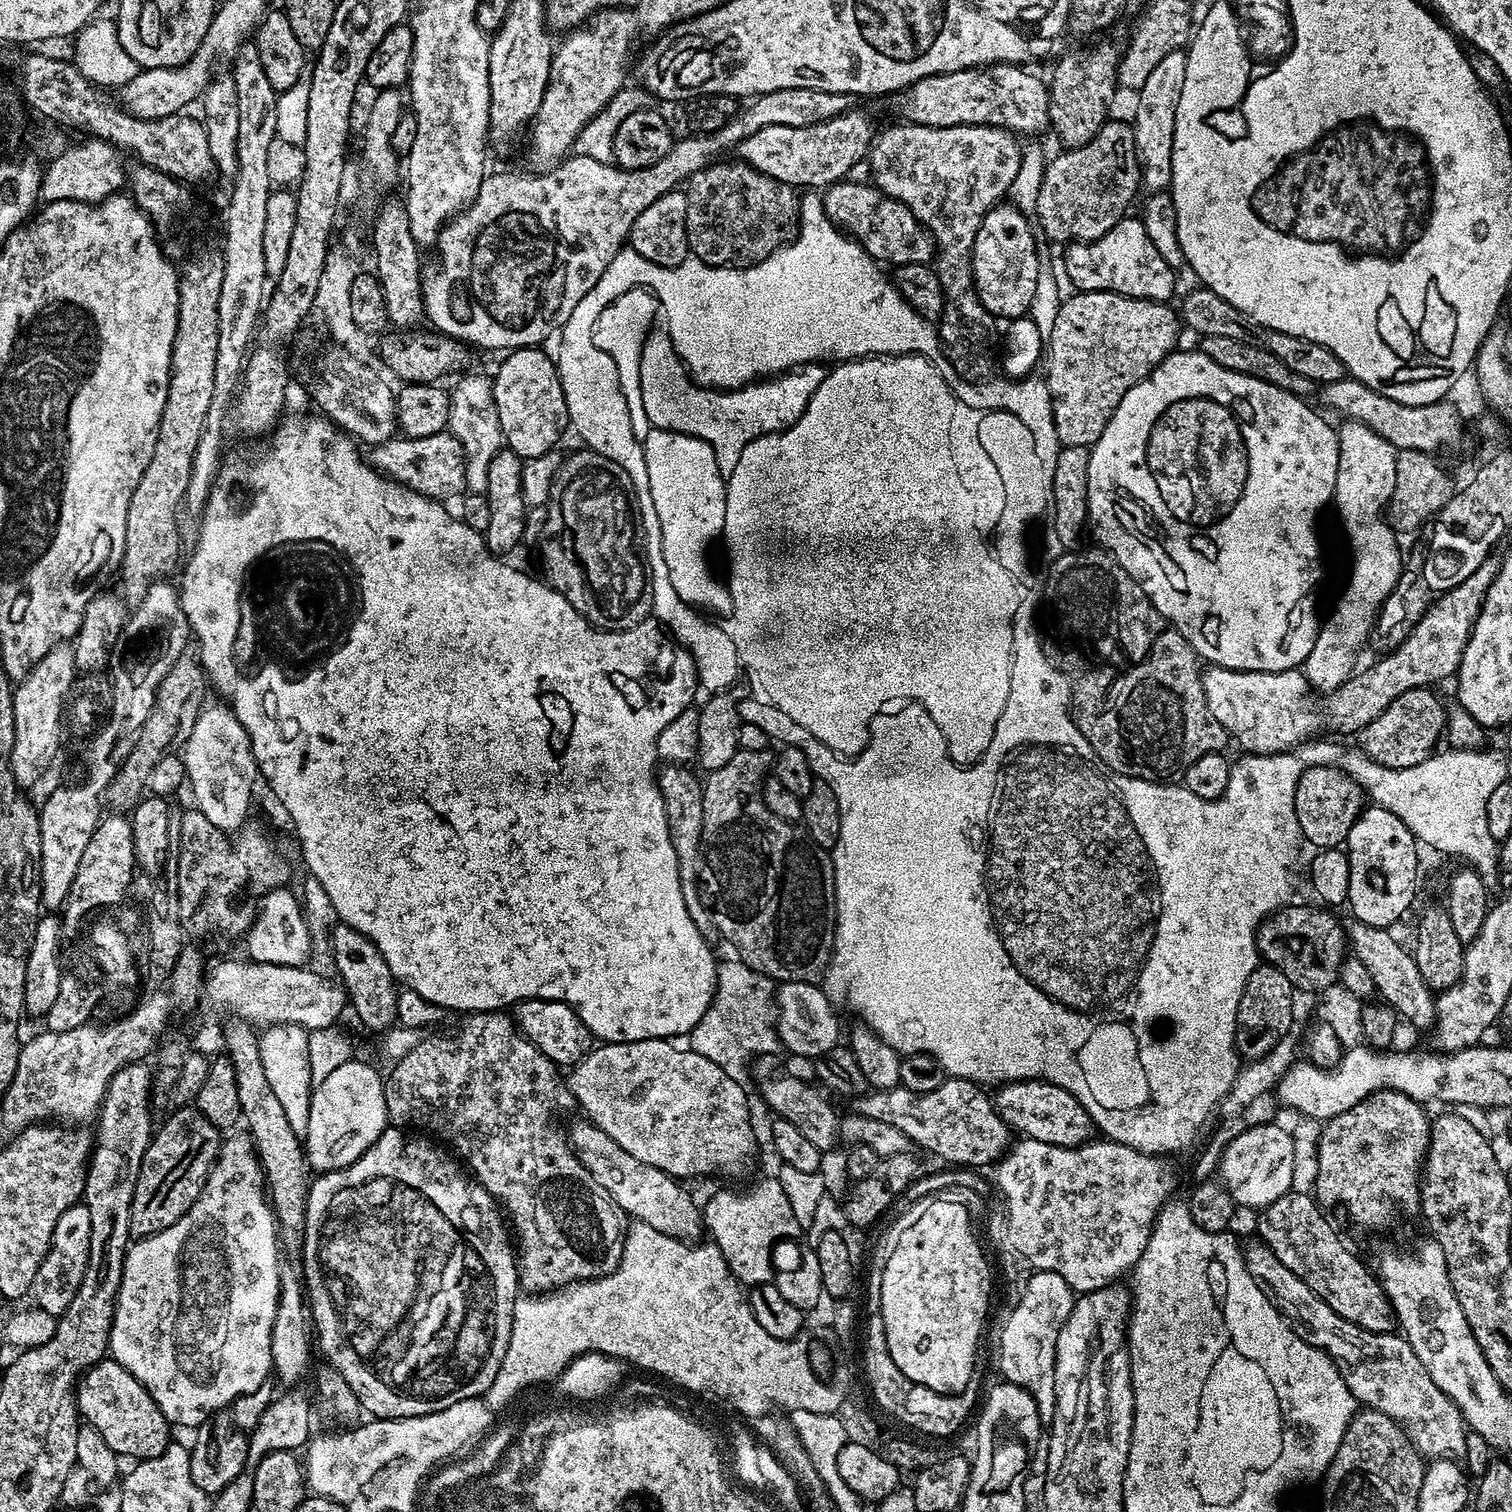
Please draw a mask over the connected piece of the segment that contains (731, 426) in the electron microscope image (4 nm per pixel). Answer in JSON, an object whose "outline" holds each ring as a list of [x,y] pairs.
{"outline":[[[652,330],[644,337],[644,345],[640,351],[640,393],[642,394],[642,410],[646,410],[646,418],[653,428],[681,432],[697,436],[706,441],[714,450],[714,458],[718,462],[718,470],[724,477],[734,474],[734,466],[738,466],[738,457],[749,442],[759,436],[771,432],[781,432],[788,428],[802,415],[814,390],[822,386],[829,374],[823,363],[805,364],[795,370],[780,373],[771,378],[760,378],[743,388],[721,390],[696,383],[688,374],[688,369],[680,362],[680,356],[674,350],[672,340],[667,331]]]}

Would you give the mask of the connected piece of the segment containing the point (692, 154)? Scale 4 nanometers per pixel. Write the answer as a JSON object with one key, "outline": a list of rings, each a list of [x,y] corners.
{"outline":[[[787,88],[786,90],[774,90],[765,96],[757,96],[749,104],[752,105],[749,108],[746,108],[746,106],[741,107],[732,120],[726,122],[721,129],[714,130],[713,133],[704,135],[688,134],[685,140],[677,139],[672,148],[659,162],[642,170],[630,170],[628,172],[625,168],[617,168],[615,163],[609,162],[607,159],[595,160],[583,154],[577,154],[577,156],[572,154],[561,160],[555,168],[540,170],[532,174],[536,176],[510,176],[502,172],[498,173],[497,176],[485,175],[482,186],[478,190],[472,205],[465,208],[464,211],[456,213],[441,228],[440,235],[436,238],[434,248],[435,251],[440,251],[440,273],[436,276],[437,296],[429,296],[428,294],[423,297],[427,315],[432,315],[431,327],[451,339],[459,340],[465,346],[471,346],[473,349],[476,347],[511,350],[543,345],[545,343],[543,340],[547,336],[553,335],[552,337],[555,337],[563,329],[564,323],[570,318],[570,314],[574,314],[574,306],[578,306],[578,302],[582,302],[583,296],[594,287],[594,282],[598,282],[598,278],[602,278],[602,270],[606,270],[606,266],[610,266],[610,262],[614,262],[614,254],[618,254],[631,237],[634,218],[638,218],[638,214],[642,214],[642,210],[646,210],[646,206],[650,206],[650,202],[658,202],[658,198],[662,194],[671,192],[677,186],[691,180],[695,172],[701,172],[701,170],[708,167],[710,162],[715,161],[719,157],[716,156],[719,152],[724,152],[727,148],[728,151],[735,149],[741,141],[750,138],[750,134],[758,134],[758,130],[762,130],[762,126],[814,126],[830,116],[841,116],[844,112],[849,111],[853,107],[854,100],[853,97],[843,92],[820,92],[817,88]]]}

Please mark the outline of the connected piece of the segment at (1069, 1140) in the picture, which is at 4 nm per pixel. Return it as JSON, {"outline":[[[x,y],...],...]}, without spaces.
{"outline":[[[1013,1080],[995,1089],[994,1103],[1009,1127],[1021,1137],[1046,1142],[1063,1148],[1078,1148],[1089,1143],[1094,1136],[1094,1125],[1090,1114],[1062,1086],[1054,1086],[1045,1080]]]}

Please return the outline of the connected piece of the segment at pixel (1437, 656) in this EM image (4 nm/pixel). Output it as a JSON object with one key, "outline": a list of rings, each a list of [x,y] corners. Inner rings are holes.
{"outline":[[[1490,554],[1469,578],[1457,581],[1454,588],[1437,597],[1399,647],[1391,649],[1386,654],[1388,656],[1364,670],[1359,669],[1342,686],[1319,698],[1313,694],[1300,668],[1281,672],[1247,672],[1205,667],[1202,675],[1210,714],[1218,718],[1229,737],[1237,740],[1245,753],[1257,756],[1290,752],[1320,733],[1336,736],[1359,733],[1402,694],[1435,685],[1434,682],[1455,675],[1473,622],[1500,569],[1500,561],[1499,555]]]}

